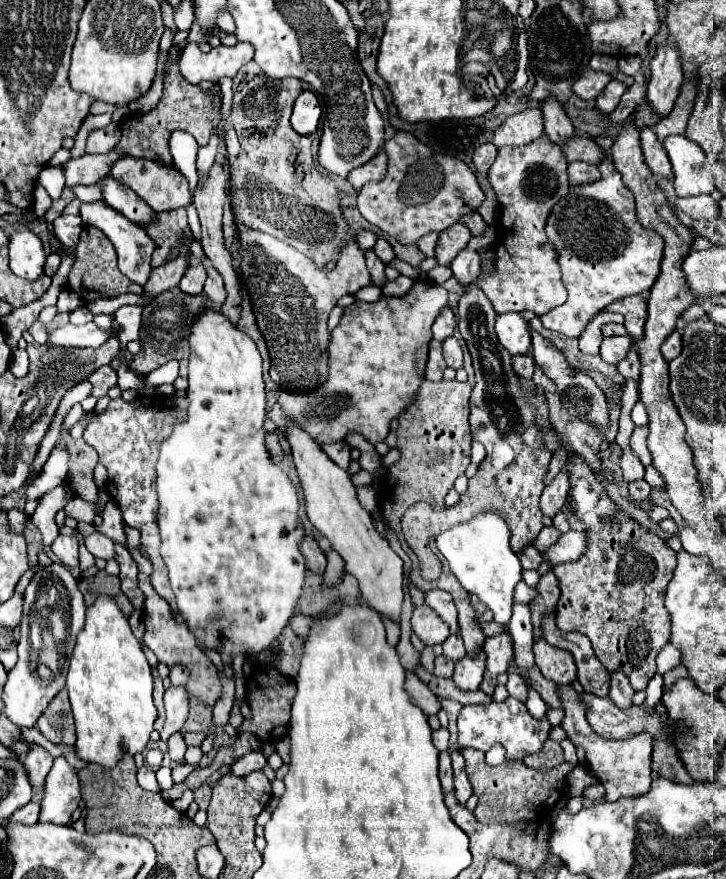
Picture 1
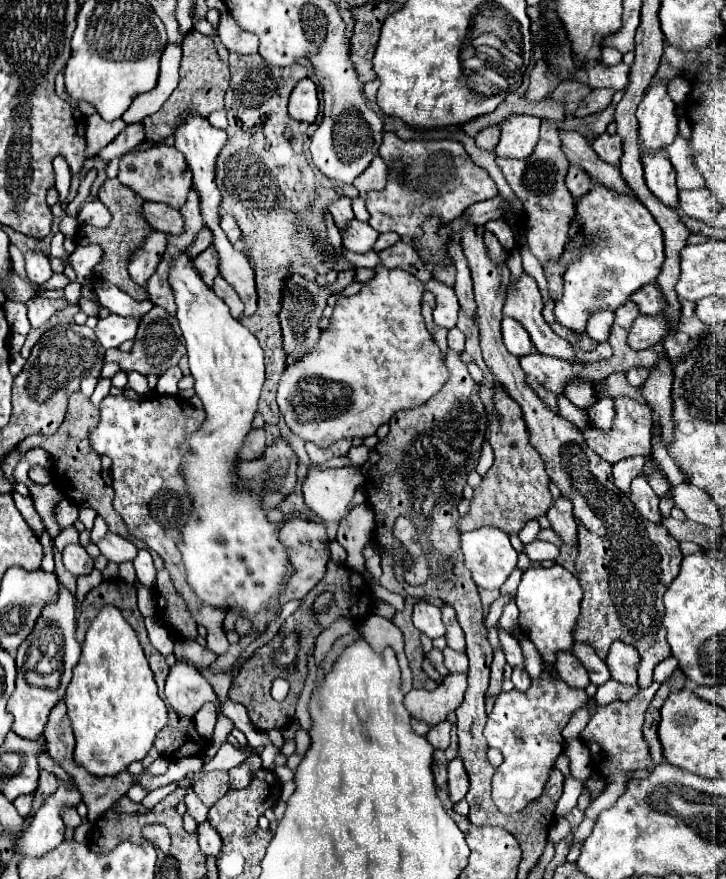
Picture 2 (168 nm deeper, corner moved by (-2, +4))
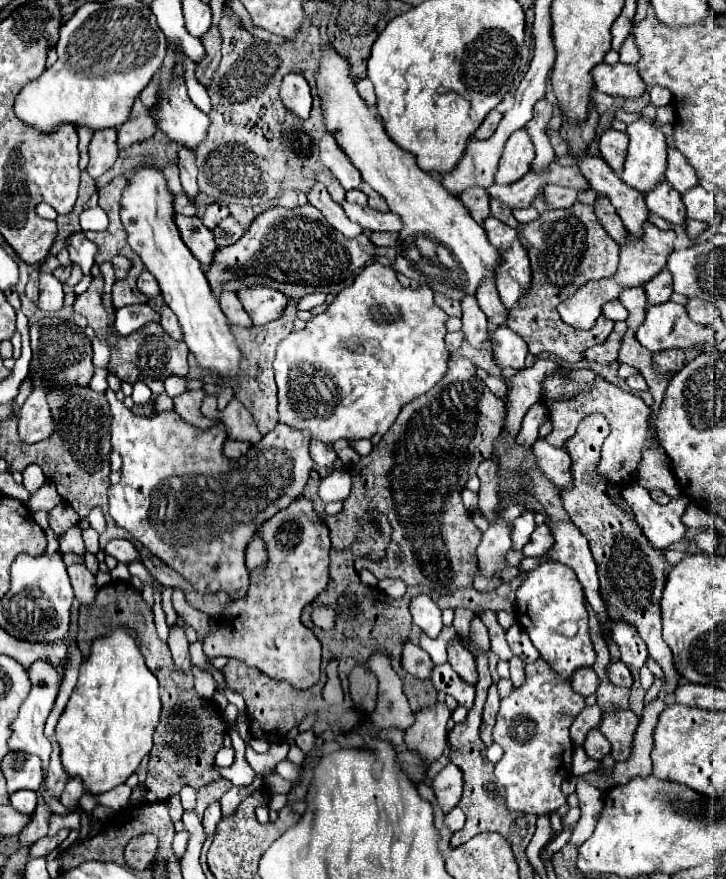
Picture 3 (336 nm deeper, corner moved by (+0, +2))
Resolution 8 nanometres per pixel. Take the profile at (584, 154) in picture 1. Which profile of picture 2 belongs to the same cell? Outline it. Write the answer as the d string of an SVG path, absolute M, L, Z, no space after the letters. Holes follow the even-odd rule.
M602 134L592 142L592 150L608 164L618 166L618 160L622 156L622 140L620 136L610 136L610 134Z

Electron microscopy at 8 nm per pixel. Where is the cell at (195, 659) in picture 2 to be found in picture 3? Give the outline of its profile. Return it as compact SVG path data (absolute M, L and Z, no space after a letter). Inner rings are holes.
M300 496L266 520L258 536L266 544L268 562L250 574L246 596L224 608L230 618L218 620L218 628L204 638L204 654L208 658L236 658L260 668L270 678L290 682L294 688L310 688L320 676L320 642L312 630L302 626L300 614L328 584L328 526L314 512L312 502Z

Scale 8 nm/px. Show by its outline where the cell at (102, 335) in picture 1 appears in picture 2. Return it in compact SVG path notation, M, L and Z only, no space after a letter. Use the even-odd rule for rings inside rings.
M110 314L108 318L98 320L94 332L100 344L108 350L108 348L120 346L126 340L132 340L136 336L136 328L138 328L138 320Z

